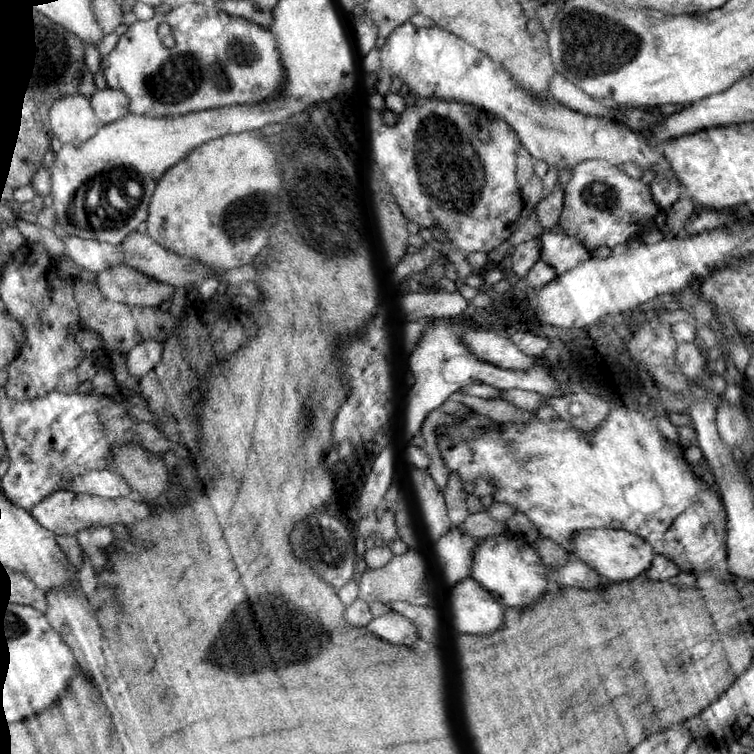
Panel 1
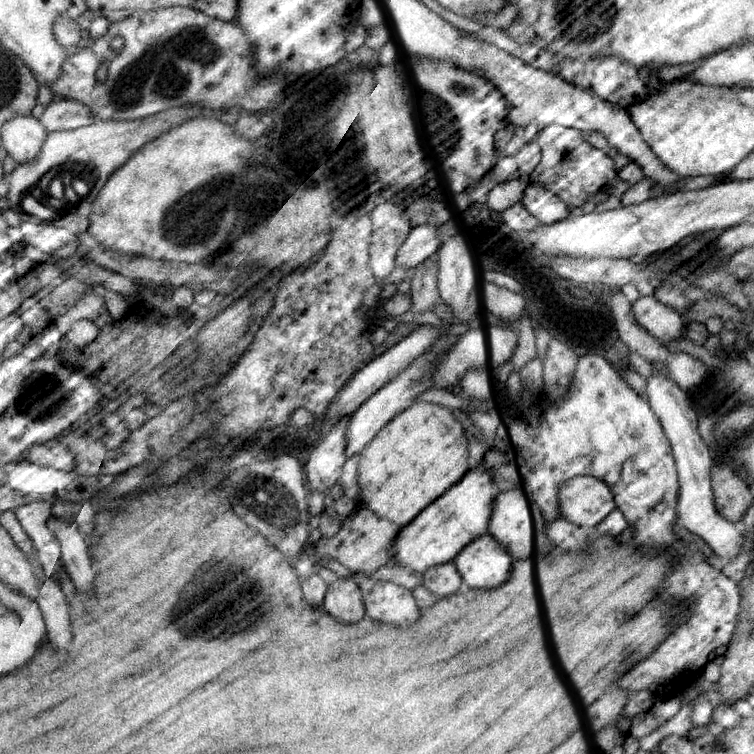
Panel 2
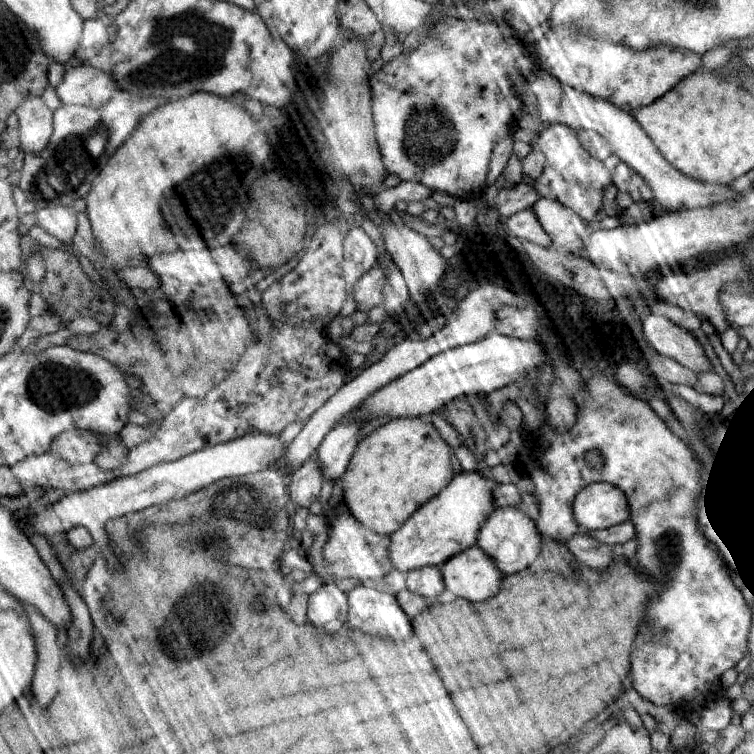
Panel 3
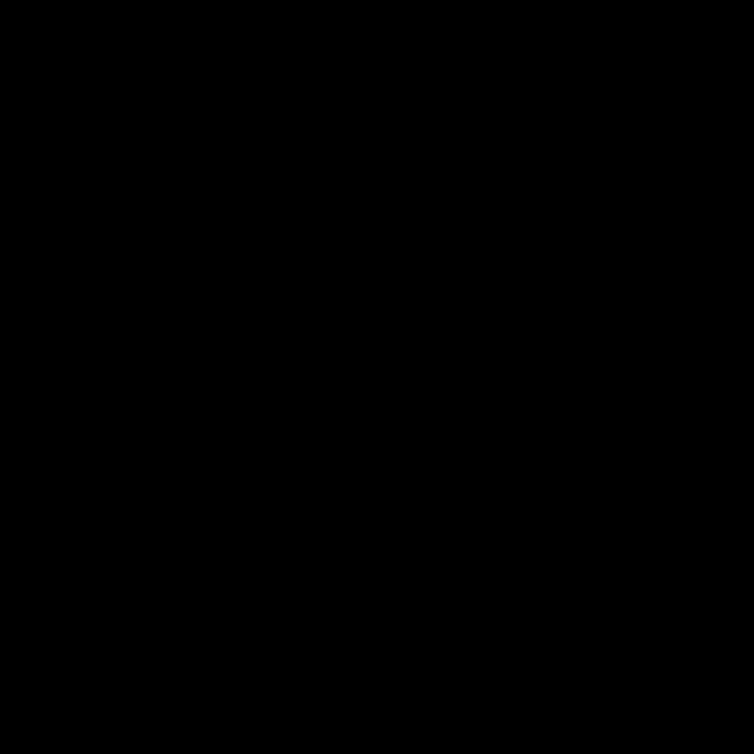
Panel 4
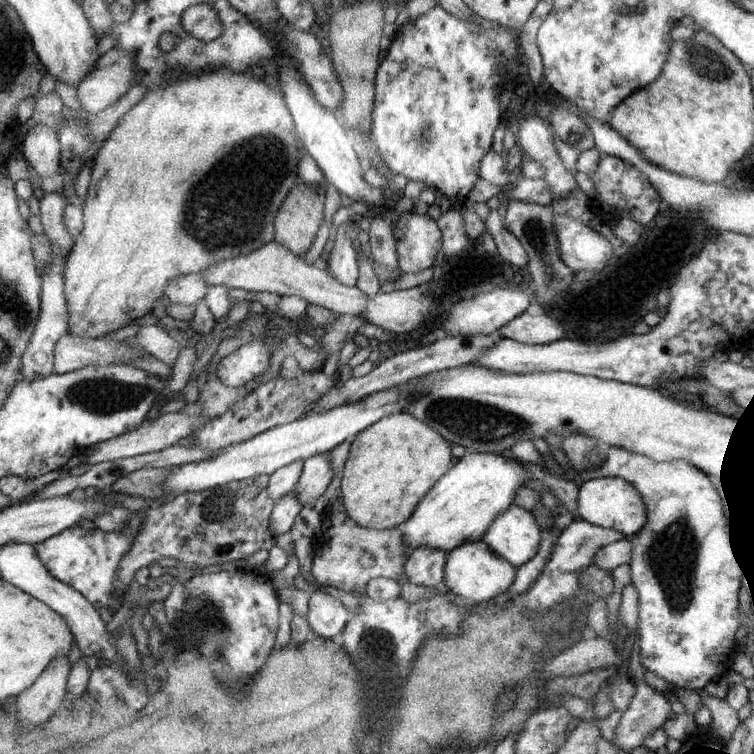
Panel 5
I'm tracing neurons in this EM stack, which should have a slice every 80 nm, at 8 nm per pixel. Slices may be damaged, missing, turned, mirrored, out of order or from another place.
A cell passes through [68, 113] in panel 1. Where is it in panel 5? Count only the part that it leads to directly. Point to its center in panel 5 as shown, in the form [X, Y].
[42, 147]

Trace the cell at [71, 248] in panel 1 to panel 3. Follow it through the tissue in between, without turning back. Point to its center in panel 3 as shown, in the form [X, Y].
[60, 221]

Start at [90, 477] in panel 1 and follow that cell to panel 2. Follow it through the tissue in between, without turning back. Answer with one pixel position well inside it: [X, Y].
[56, 455]

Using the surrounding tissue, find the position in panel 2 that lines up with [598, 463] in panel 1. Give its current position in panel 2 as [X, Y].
[565, 406]

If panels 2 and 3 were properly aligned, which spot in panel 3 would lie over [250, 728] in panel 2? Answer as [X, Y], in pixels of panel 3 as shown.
[233, 740]

